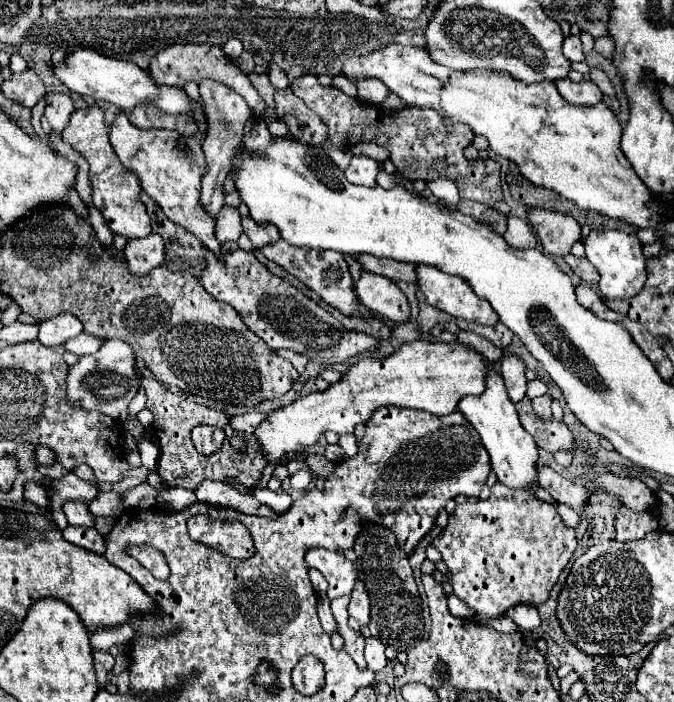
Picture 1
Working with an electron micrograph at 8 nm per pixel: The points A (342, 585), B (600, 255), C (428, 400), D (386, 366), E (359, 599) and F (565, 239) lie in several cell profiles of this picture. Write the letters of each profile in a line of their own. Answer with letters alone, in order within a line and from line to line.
A
B
C D
E
F

